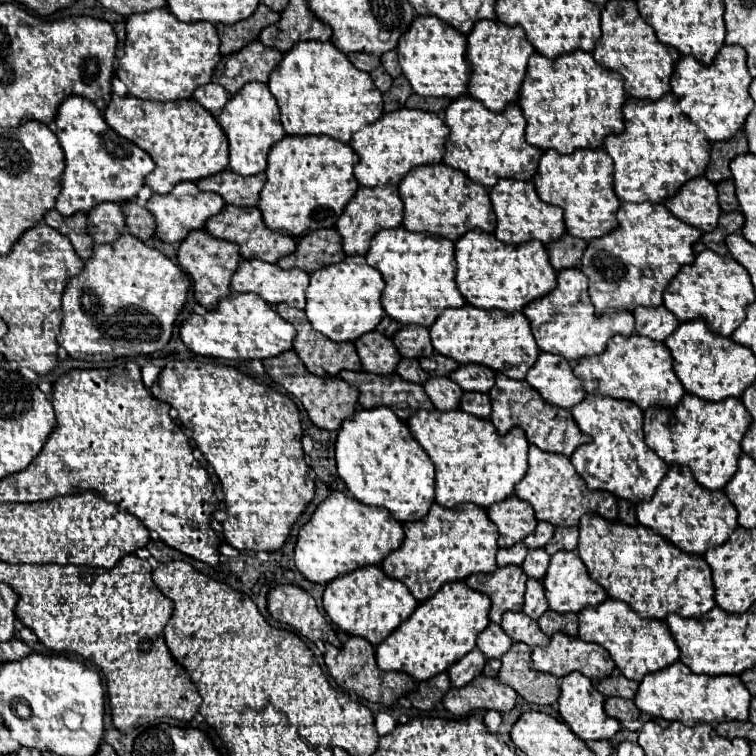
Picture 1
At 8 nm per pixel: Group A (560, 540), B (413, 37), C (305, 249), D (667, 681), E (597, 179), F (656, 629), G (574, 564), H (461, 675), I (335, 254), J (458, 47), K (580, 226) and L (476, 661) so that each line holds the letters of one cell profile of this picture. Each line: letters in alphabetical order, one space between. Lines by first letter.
A
B J
C I
D
E K
F
G
H L

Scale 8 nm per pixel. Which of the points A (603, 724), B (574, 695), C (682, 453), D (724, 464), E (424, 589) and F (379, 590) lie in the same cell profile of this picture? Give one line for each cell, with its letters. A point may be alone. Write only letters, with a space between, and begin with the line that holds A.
A B
C D
E
F

